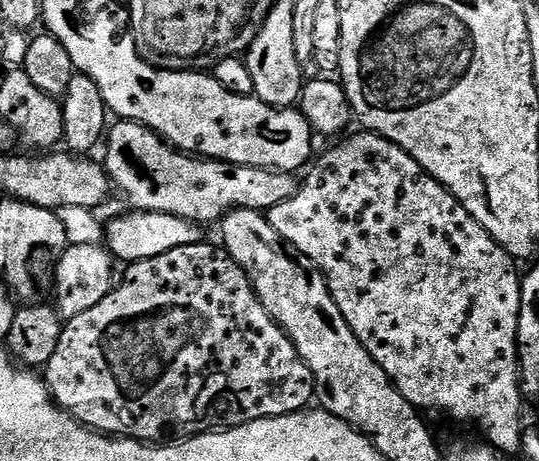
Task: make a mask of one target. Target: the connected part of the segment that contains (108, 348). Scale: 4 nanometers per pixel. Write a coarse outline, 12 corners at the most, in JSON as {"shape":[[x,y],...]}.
{"shape":[[218,244],[63,325],[45,380],[113,437],[299,413],[314,376]]}

